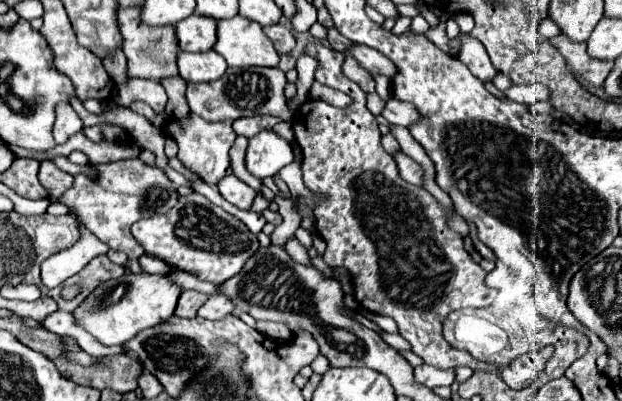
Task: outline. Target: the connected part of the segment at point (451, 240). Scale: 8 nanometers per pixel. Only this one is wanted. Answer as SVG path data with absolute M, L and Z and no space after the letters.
M309 44L305 54L317 60L315 80L319 84L337 84L337 90L353 92L353 104L347 108L335 108L323 100L307 100L293 114L295 140L303 152L303 180L313 192L327 196L327 200L315 208L315 228L327 244L325 264L347 268L353 276L355 294L361 306L375 314L391 316L399 328L399 334L411 344L413 354L421 356L425 364L443 370L455 366L485 370L487 366L477 362L468 352L447 344L447 340L443 340L441 326L447 314L453 310L467 306L483 308L493 302L495 290L485 286L487 272L471 260L463 248L463 238L447 228L441 204L427 190L413 186L399 176L393 156L381 146L381 132L375 116L369 114L365 106L365 92L341 74L341 64L345 60L343 54L323 44Z

